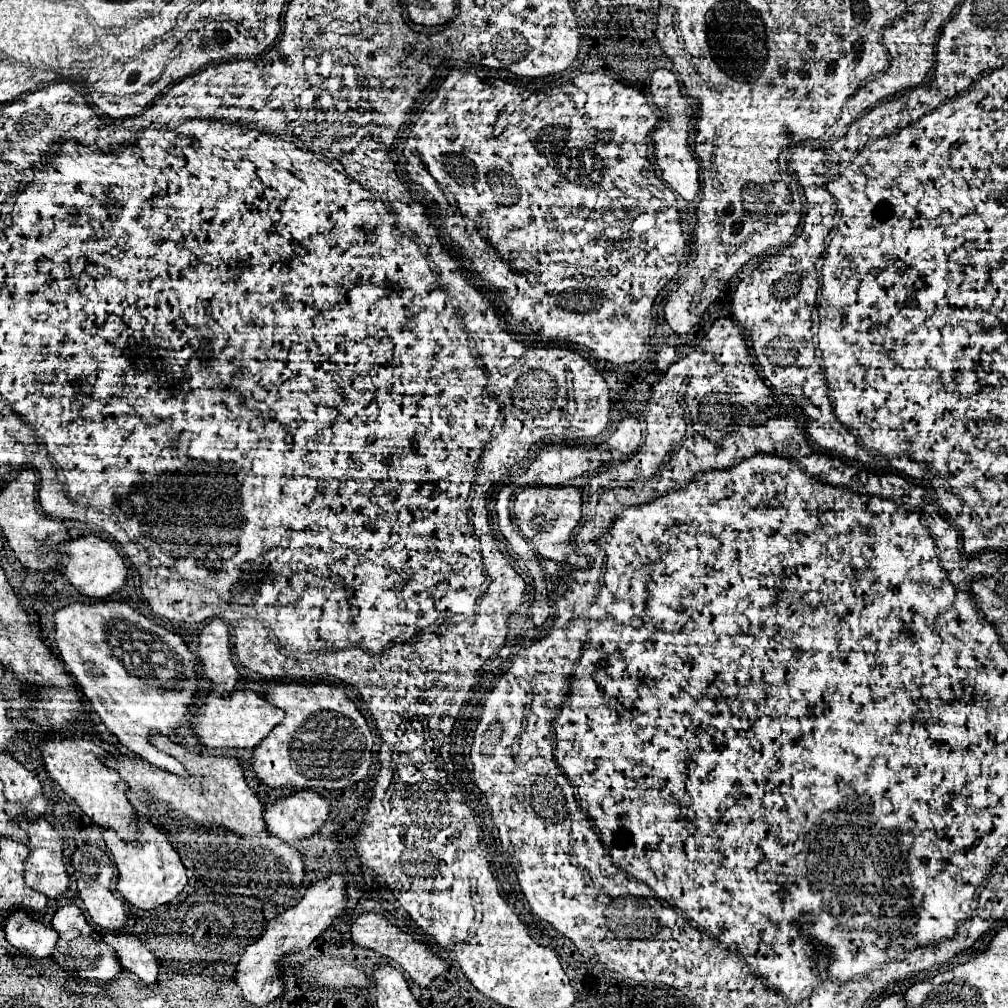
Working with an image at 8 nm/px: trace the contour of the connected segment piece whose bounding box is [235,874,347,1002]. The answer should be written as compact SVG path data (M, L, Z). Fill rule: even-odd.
M329 874L323 880L317 880L311 884L303 896L303 900L273 918L267 924L265 934L251 946L245 948L245 954L241 956L235 972L235 982L239 984L243 998L247 1002L271 1002L281 990L283 982L279 978L279 966L281 958L289 952L305 950L321 932L325 932L331 922L347 908L347 880L341 874Z

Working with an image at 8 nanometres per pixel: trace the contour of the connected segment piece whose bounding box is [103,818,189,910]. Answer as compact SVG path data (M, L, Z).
M139 818L139 824L141 824L141 834L137 836L137 842L123 842L111 830L105 830L103 838L119 870L117 890L123 896L123 900L131 902L131 906L141 910L155 910L159 906L173 904L173 900L185 890L189 878L185 874L187 868L183 866L179 854L173 850L165 834L143 818Z

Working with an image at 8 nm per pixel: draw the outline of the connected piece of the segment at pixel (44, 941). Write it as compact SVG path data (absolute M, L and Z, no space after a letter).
M13 912L5 920L5 936L13 948L31 958L49 958L55 952L57 932L31 920L27 912Z

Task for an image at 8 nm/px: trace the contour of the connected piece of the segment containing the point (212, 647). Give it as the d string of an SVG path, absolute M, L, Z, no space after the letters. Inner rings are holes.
M213 618L203 626L199 634L197 656L203 664L203 672L207 678L225 685L228 693L235 690L239 672L231 656L231 630L223 620Z

